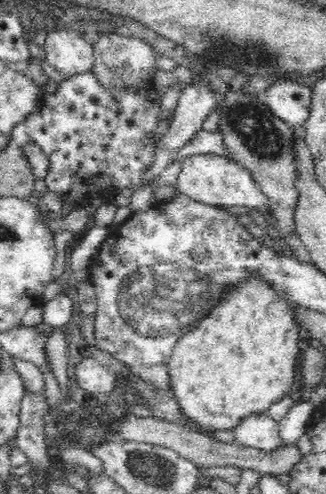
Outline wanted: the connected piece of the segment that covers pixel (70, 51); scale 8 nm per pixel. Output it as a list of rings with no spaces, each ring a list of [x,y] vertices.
[[[50,26],[46,30],[46,39],[42,49],[45,50],[46,54],[45,67],[65,72],[66,77],[73,75],[73,73],[93,71],[93,47],[82,39],[79,29],[75,26],[65,29],[53,29]]]

